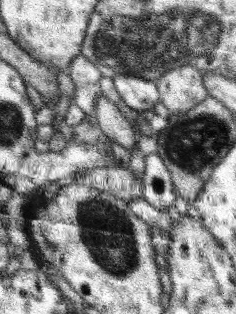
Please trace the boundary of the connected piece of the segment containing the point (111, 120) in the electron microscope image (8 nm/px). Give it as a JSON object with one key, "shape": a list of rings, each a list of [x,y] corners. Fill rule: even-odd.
{"shape":[[[101,96],[97,104],[96,116],[106,134],[115,142],[129,150],[137,147],[139,137],[135,133],[135,127],[121,113],[119,105]]]}

